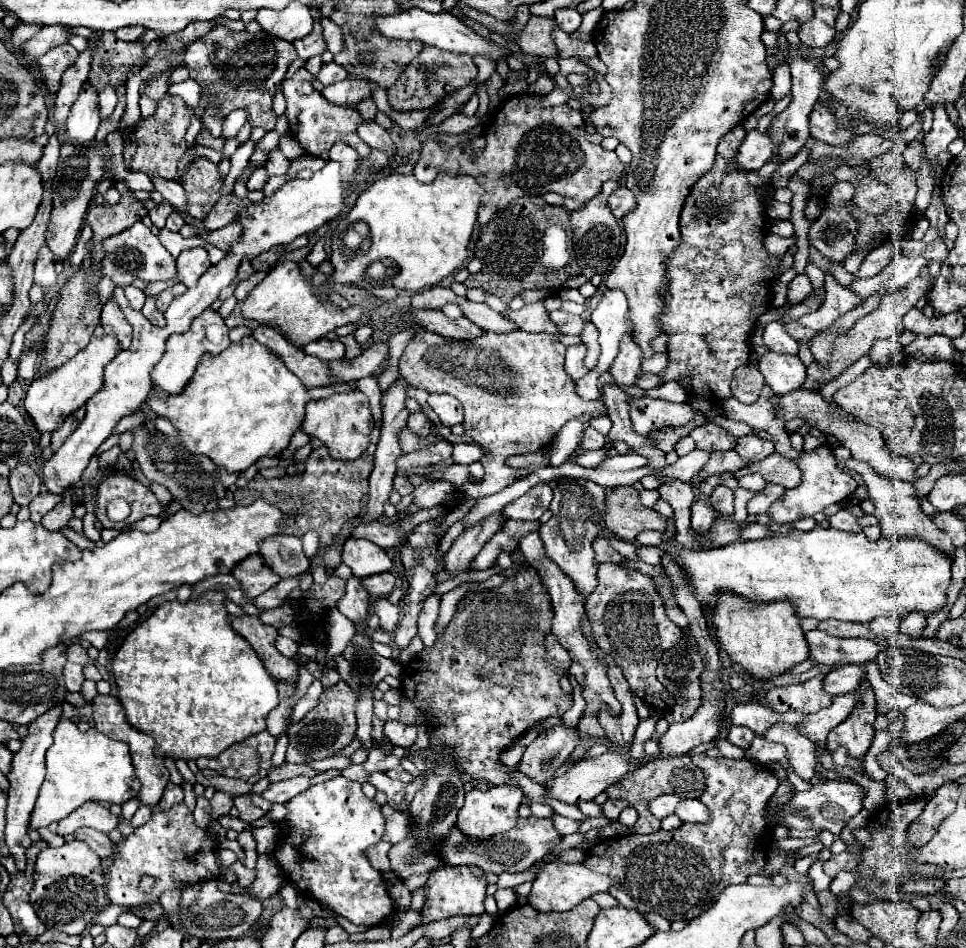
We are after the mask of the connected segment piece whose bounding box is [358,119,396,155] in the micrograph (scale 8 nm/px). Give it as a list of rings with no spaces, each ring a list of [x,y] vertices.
[[[362,119],[358,123],[358,137],[368,143],[370,147],[376,147],[376,149],[382,149],[384,153],[388,155],[394,155],[396,153],[396,147],[388,135],[388,131],[384,127],[380,127],[376,121],[368,121],[368,119]]]

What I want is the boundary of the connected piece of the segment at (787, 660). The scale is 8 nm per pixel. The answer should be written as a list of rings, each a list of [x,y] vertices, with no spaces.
[[[718,595],[714,607],[714,627],[716,639],[722,649],[730,655],[734,663],[740,663],[744,669],[752,673],[754,679],[768,679],[772,675],[780,675],[786,669],[808,659],[808,643],[800,625],[800,617],[796,615],[796,607],[792,603],[760,603],[760,607],[752,607],[752,603],[740,599],[740,595]]]

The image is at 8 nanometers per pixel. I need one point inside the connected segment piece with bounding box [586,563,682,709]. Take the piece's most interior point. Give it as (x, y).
(628, 619)

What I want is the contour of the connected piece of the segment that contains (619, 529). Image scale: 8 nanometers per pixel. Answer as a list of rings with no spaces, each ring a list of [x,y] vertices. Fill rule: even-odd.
[[[604,487],[604,523],[622,541],[634,541],[642,531],[664,531],[666,519],[638,501],[634,487]]]

